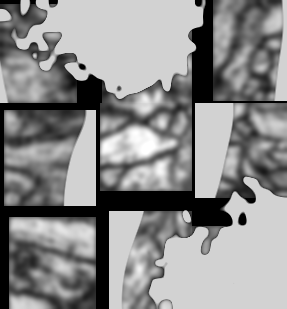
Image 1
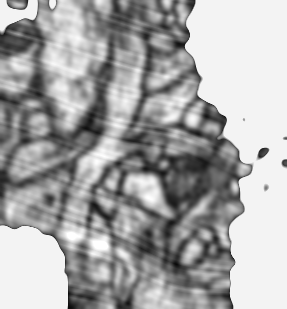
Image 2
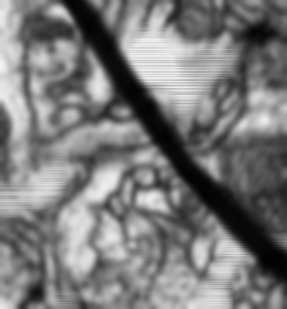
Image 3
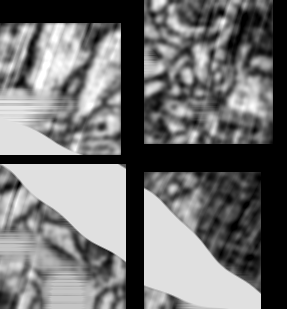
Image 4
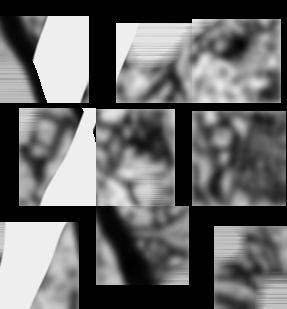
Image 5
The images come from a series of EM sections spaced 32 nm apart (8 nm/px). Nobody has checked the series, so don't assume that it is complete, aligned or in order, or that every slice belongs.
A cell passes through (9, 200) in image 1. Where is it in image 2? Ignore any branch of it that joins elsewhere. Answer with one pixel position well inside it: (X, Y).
(37, 125)

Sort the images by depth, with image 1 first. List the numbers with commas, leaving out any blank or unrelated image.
1, 3, 4, 5, 2

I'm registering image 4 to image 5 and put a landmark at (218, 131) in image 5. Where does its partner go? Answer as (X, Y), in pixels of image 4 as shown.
(182, 181)

